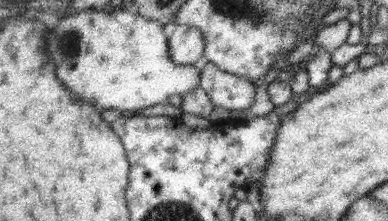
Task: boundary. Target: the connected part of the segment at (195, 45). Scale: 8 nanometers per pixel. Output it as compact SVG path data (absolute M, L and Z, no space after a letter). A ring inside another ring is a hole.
M177 25L169 38L169 60L179 66L197 65L202 62L203 44L201 33L197 28Z

